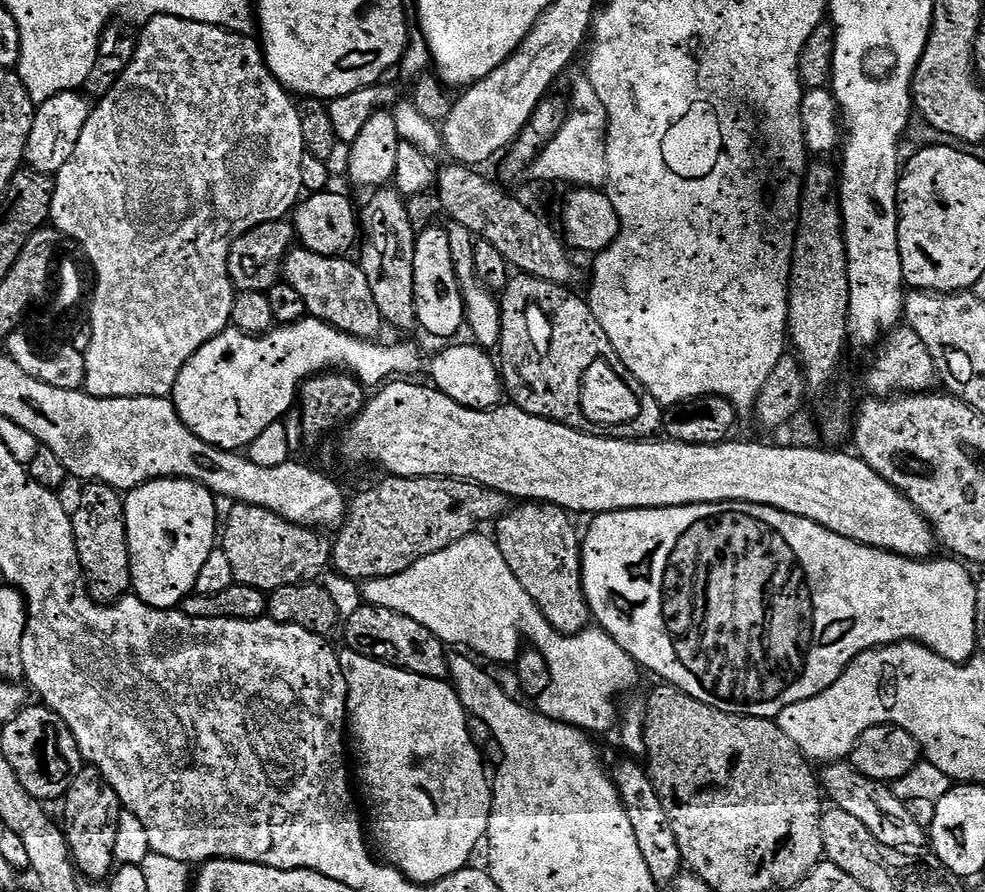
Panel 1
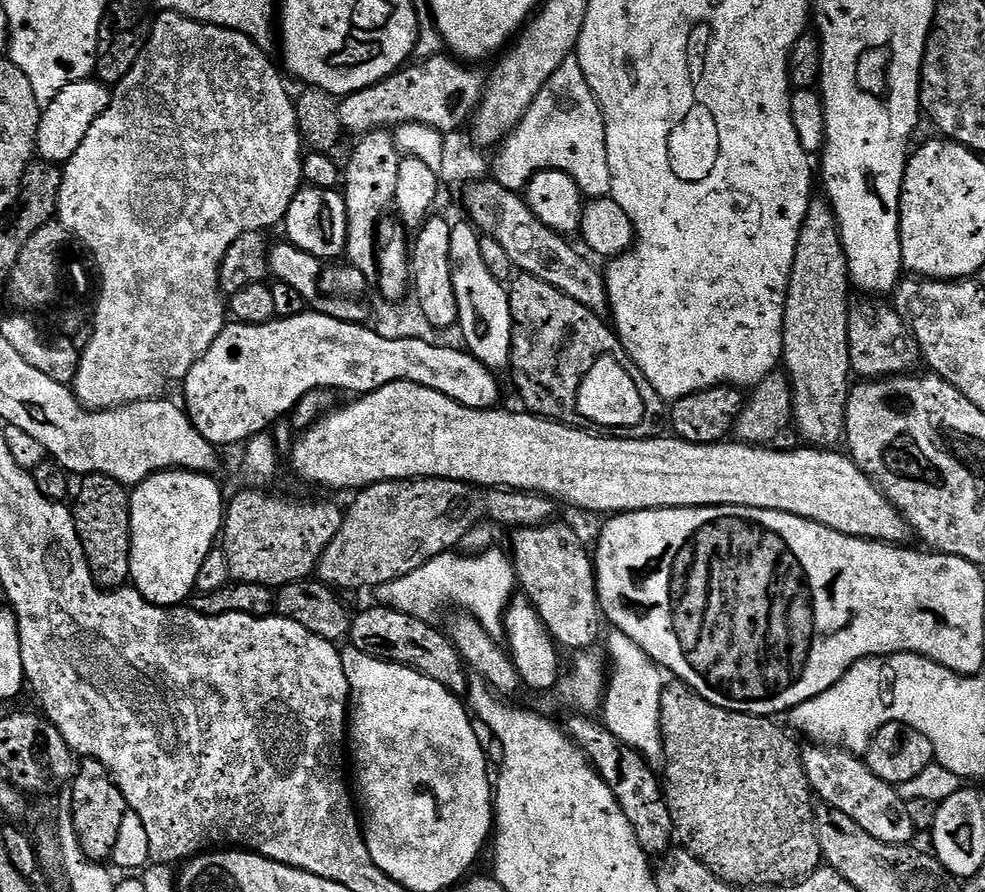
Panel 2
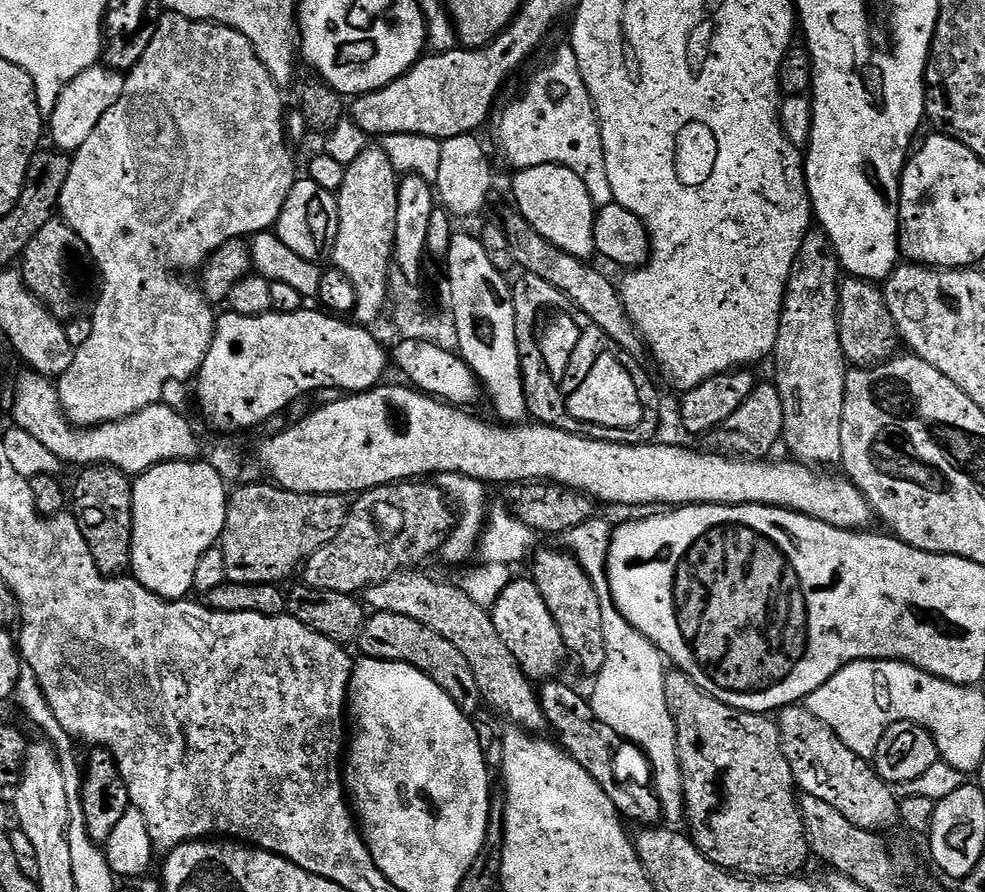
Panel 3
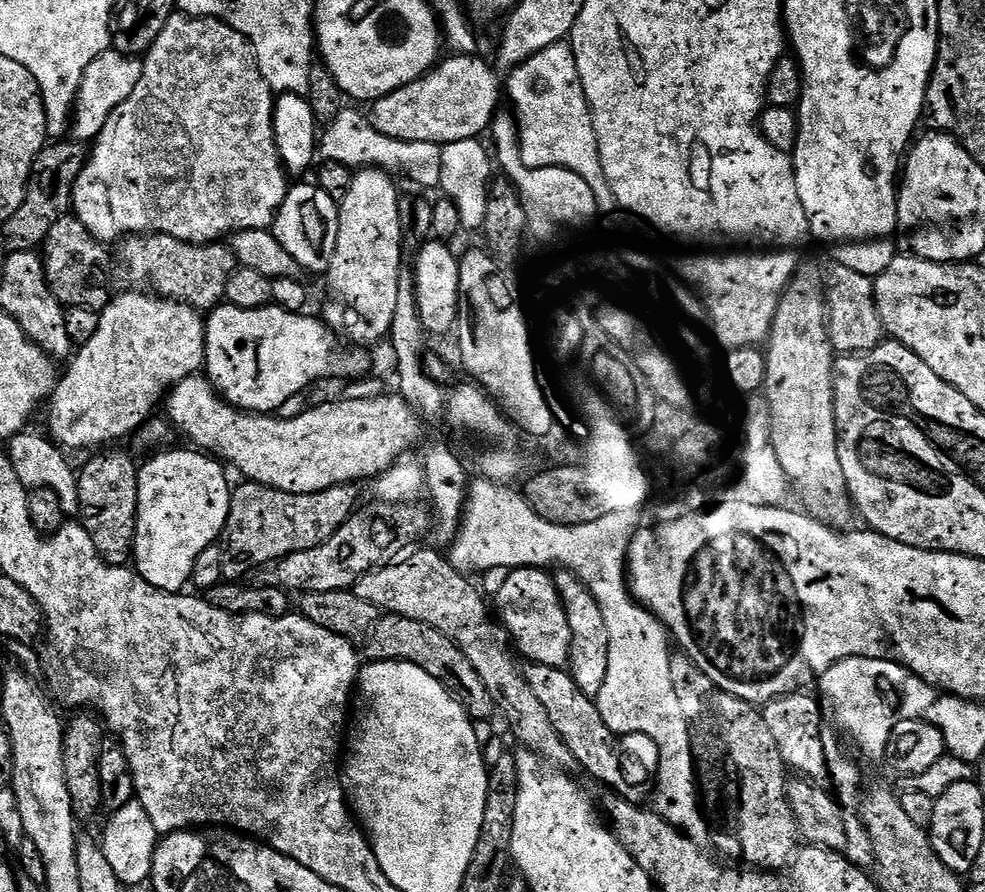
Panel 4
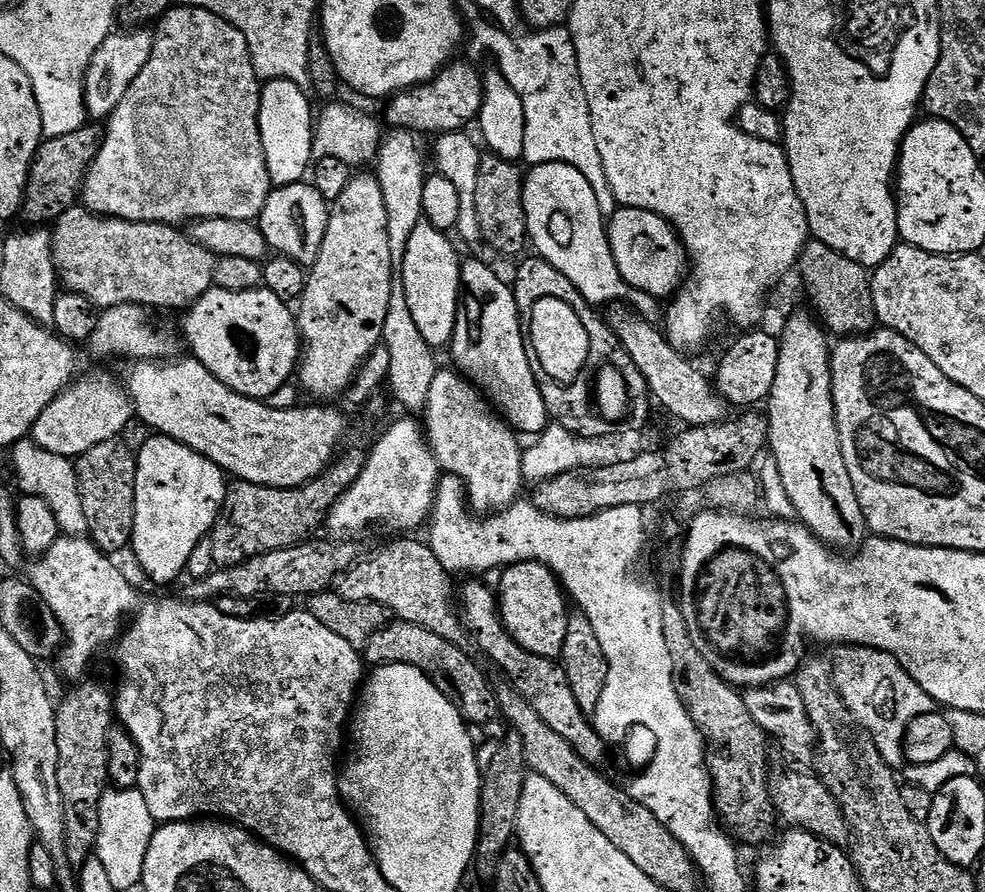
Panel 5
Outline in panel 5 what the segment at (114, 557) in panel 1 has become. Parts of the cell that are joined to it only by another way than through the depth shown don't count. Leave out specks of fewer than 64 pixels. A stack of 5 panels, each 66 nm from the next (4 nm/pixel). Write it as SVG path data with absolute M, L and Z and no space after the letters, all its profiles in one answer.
M124 438L98 442L75 461L76 477L82 494L82 510L88 519L87 535L105 554L117 554L132 543L136 509L136 457Z

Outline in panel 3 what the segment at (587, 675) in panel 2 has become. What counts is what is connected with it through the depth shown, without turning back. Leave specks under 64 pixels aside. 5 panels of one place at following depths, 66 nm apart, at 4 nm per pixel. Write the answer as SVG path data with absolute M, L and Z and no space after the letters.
M593 518L577 528L572 528L566 534L567 551L580 563L582 570L592 579L594 590L602 606L602 634L606 646L606 662L602 670L595 673L596 686L590 695L590 703L594 714L610 730L629 742L638 742L644 749L649 764L654 773L654 787L660 795L662 816L669 825L685 819L684 806L684 776L680 772L680 759L676 749L676 727L666 702L666 686L664 674L666 671L665 657L641 632L634 630L626 618L614 606L608 595L608 546L612 541L614 528L604 520Z

